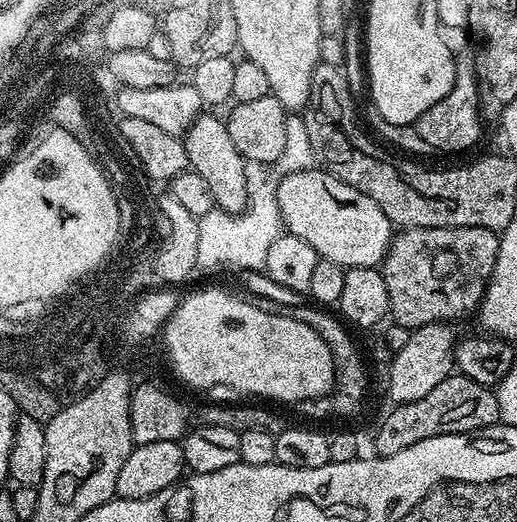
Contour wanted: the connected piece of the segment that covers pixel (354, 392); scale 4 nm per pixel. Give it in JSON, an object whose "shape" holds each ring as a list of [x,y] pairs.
{"shape":[[[254,295],[250,297],[250,301],[253,306],[257,306],[257,310],[265,310],[265,314],[287,315],[297,322],[305,322],[305,326],[309,326],[313,330],[317,330],[317,334],[321,334],[321,338],[326,342],[333,354],[335,387],[326,396],[319,396],[315,400],[302,401],[301,409],[303,408],[304,414],[312,416],[315,420],[331,420],[334,416],[353,415],[362,406],[363,399],[367,396],[367,372],[363,369],[363,360],[359,357],[359,352],[355,349],[355,344],[351,341],[350,334],[346,332],[348,329],[345,327],[344,321],[334,315],[331,317],[327,313],[330,311],[324,310],[319,306],[312,306],[307,302],[301,305],[287,306],[282,302],[275,302],[270,298]]]}

